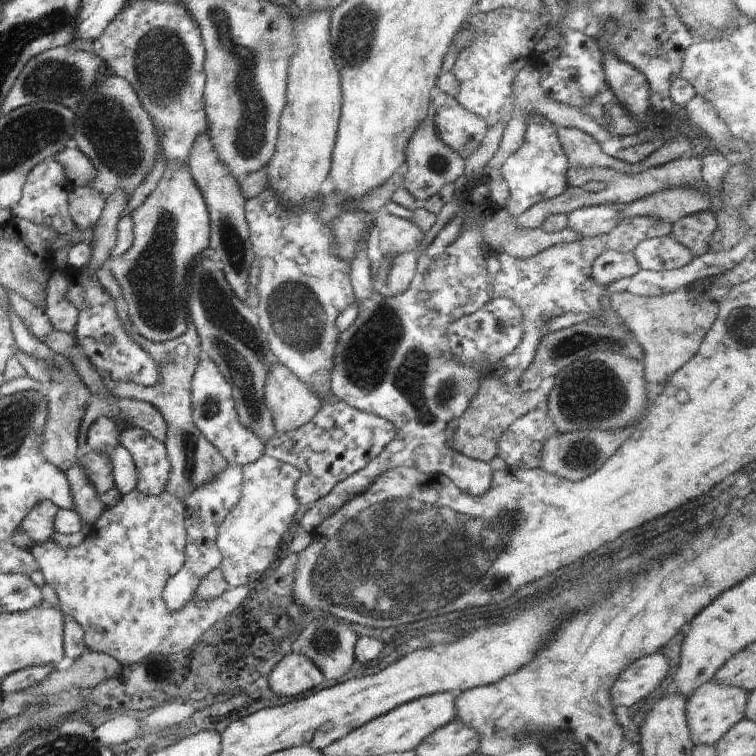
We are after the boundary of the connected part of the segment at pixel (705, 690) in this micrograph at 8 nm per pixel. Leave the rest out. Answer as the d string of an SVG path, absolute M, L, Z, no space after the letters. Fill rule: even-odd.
M710 680L701 684L687 698L685 714L693 745L715 745L740 720L745 719L746 704L750 692L732 685L717 685Z

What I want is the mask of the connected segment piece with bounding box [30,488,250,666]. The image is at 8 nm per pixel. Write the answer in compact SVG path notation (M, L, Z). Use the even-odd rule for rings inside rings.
M136 488L120 497L118 504L105 509L79 546L62 547L51 538L33 545L30 551L43 572L45 582L56 591L58 607L64 616L71 616L83 628L87 648L109 654L122 666L135 665L149 654L174 656L198 642L202 632L244 602L250 594L250 586L247 585L231 587L212 600L194 596L181 610L166 608L163 599L165 585L185 562L185 520L183 502L176 495L166 490L158 496L145 495Z

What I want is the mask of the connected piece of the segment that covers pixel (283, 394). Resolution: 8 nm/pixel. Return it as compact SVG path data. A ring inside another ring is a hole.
M274 363L268 371L264 381L263 401L278 432L292 432L308 424L321 407L320 399L282 363Z

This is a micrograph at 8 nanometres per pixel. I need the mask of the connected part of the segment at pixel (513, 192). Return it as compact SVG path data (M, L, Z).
M532 114L524 144L511 156L508 156L500 168L508 184L510 200L504 210L514 217L520 216L530 206L559 196L566 190L568 183L566 173L569 170L568 160L560 145L557 128L546 118Z

